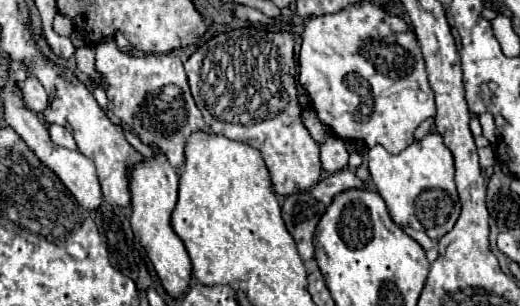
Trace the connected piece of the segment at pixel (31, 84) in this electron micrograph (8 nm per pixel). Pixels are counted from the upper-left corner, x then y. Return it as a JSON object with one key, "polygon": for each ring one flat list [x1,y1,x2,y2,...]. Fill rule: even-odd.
{"polygon":[[27,78,25,82,19,82,19,86,23,90,23,98,27,102,27,108,41,114,49,104,49,96,47,96,45,88,39,84,39,80]]}

